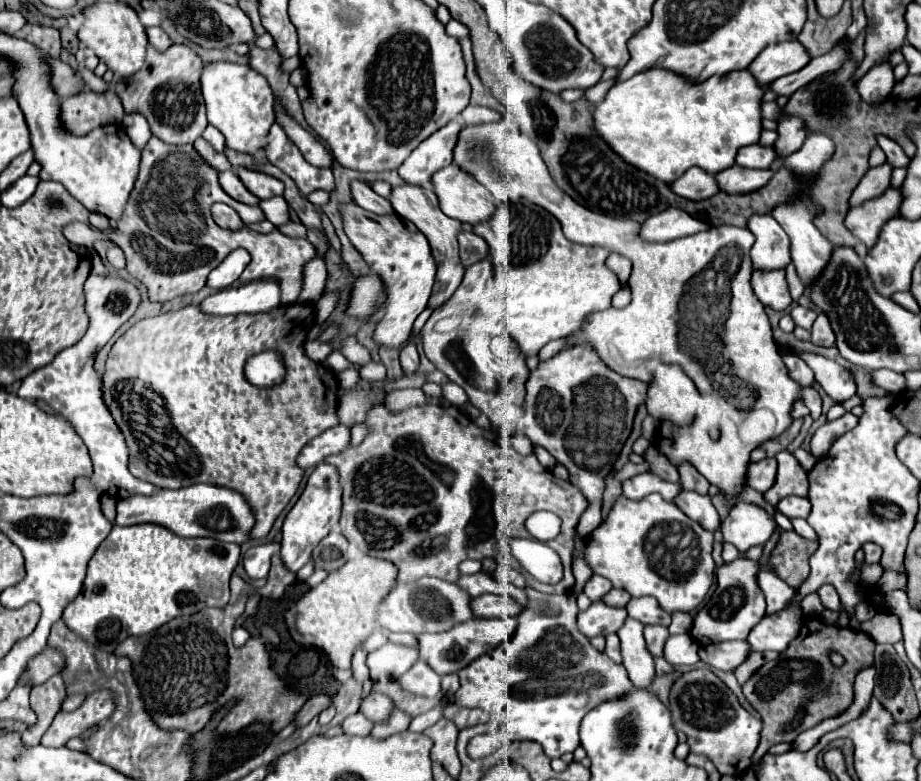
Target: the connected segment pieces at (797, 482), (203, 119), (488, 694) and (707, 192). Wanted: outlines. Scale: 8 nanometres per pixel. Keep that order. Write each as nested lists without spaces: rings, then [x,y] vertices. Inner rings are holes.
[[[783,450],[775,458],[777,458],[777,478],[775,478],[775,484],[767,492],[763,492],[765,502],[769,502],[771,506],[777,506],[777,502],[789,494],[807,496],[807,488],[809,488],[807,472],[799,466],[795,456]]]
[[[173,44],[165,52],[157,52],[153,46],[147,48],[143,68],[115,84],[115,94],[121,98],[125,114],[139,112],[147,118],[151,134],[167,144],[193,144],[207,128],[207,108],[199,88],[199,72],[203,60],[185,44]]]
[[[531,588],[527,592],[527,606],[517,614],[515,636],[511,636],[505,644],[495,650],[479,656],[475,662],[459,670],[459,690],[455,692],[455,702],[467,708],[481,708],[485,712],[495,714],[501,724],[501,732],[509,740],[533,740],[539,742],[549,758],[561,758],[565,752],[573,752],[579,746],[579,722],[581,718],[595,708],[597,704],[619,698],[633,684],[627,678],[627,672],[621,664],[615,664],[607,658],[607,654],[591,648],[589,640],[577,630],[577,600],[575,594],[551,596]]]
[[[699,168],[687,170],[687,174],[683,174],[679,180],[675,180],[671,184],[671,190],[689,200],[711,198],[713,194],[719,192],[719,188],[715,184],[715,176],[703,174],[703,170],[699,170]]]

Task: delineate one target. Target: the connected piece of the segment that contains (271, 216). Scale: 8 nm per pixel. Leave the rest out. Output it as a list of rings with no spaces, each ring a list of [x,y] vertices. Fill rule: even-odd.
[[[273,196],[269,200],[259,202],[259,208],[265,212],[265,218],[275,226],[281,226],[289,220],[289,206],[283,196]]]

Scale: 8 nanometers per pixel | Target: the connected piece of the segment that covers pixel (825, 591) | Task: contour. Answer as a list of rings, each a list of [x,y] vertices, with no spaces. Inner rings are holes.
[[[821,586],[819,590],[817,590],[817,594],[819,594],[819,598],[821,598],[821,604],[827,608],[827,610],[833,610],[833,612],[839,612],[841,610],[841,602],[839,602],[839,594],[837,594],[837,590],[833,588],[833,586]]]

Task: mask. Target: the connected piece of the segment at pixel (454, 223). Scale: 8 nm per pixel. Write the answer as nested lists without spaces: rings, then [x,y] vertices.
[[[411,184],[397,186],[391,192],[391,204],[393,204],[393,208],[399,216],[413,222],[425,234],[425,238],[429,240],[429,246],[433,250],[433,258],[435,258],[435,264],[437,264],[435,286],[433,286],[433,292],[431,292],[431,298],[429,298],[429,308],[435,310],[435,308],[443,306],[443,302],[447,302],[447,298],[451,298],[451,294],[459,288],[459,282],[463,280],[463,274],[465,274],[465,268],[459,262],[459,246],[457,246],[457,234],[461,230],[461,222],[445,216],[439,210],[437,196],[435,196],[431,186],[411,186]]]

